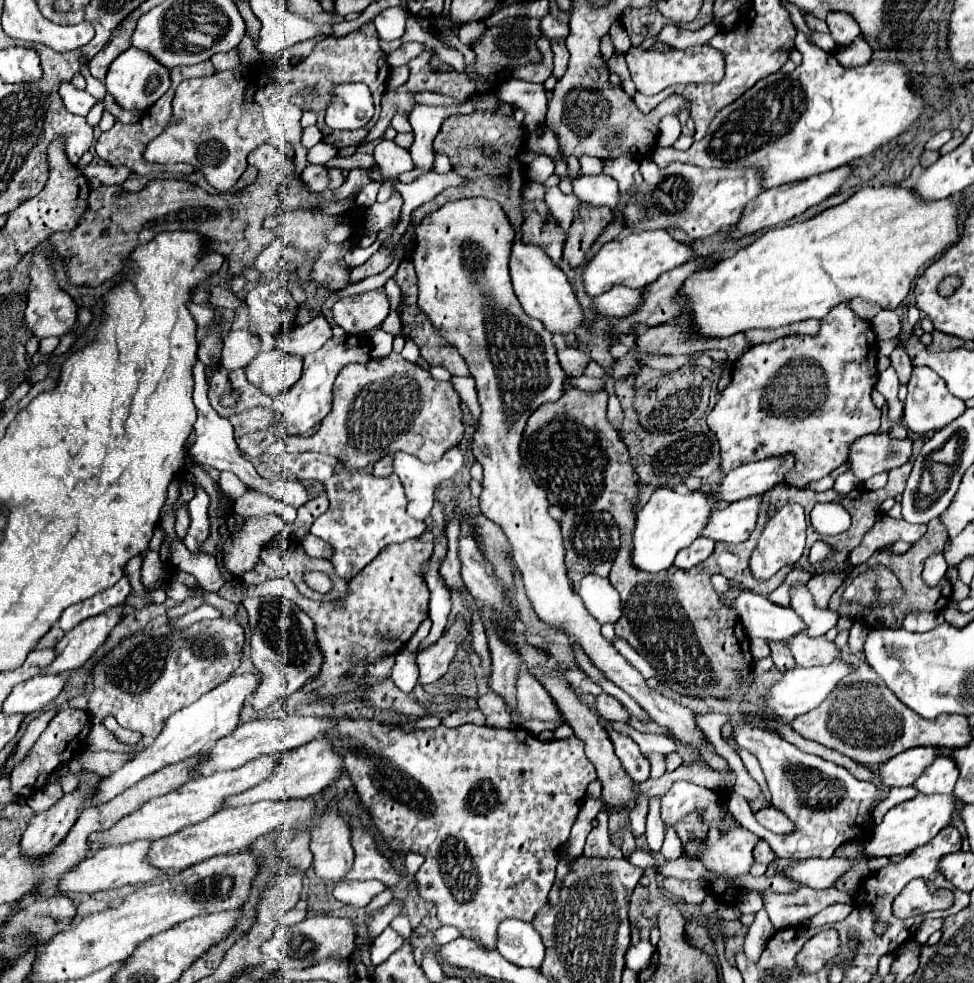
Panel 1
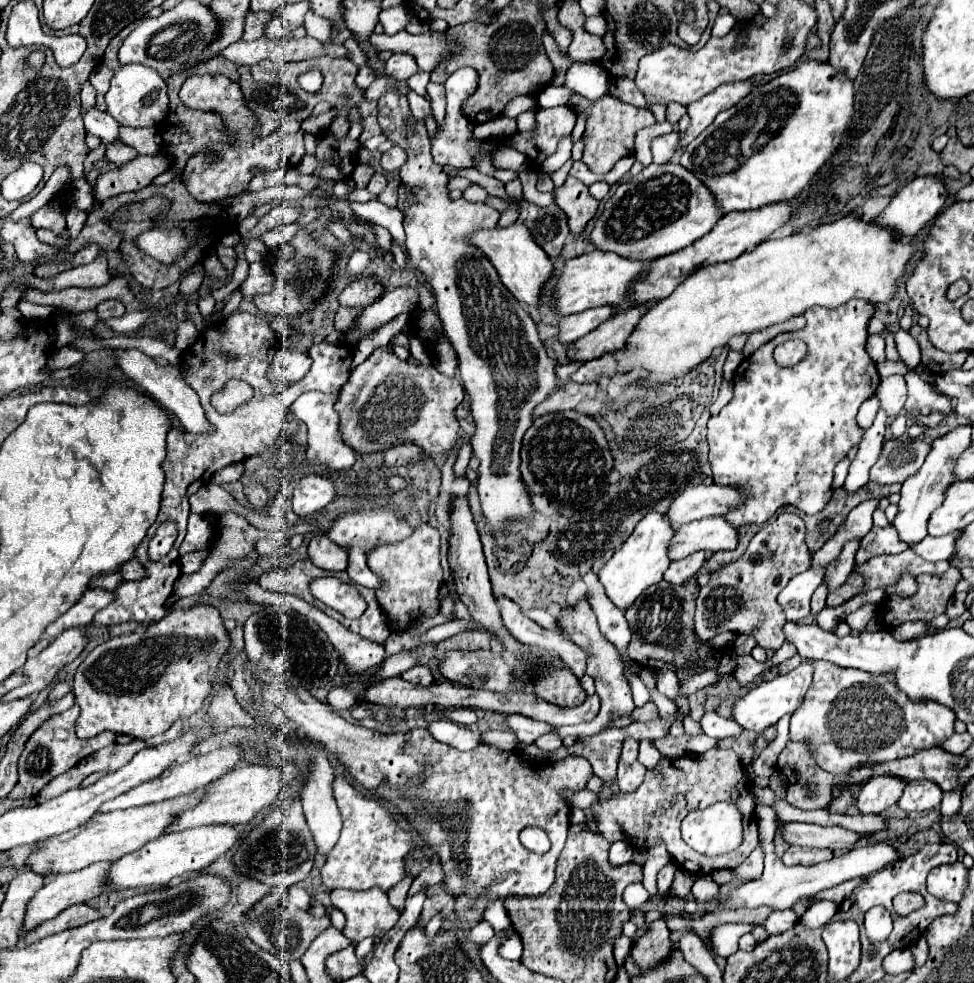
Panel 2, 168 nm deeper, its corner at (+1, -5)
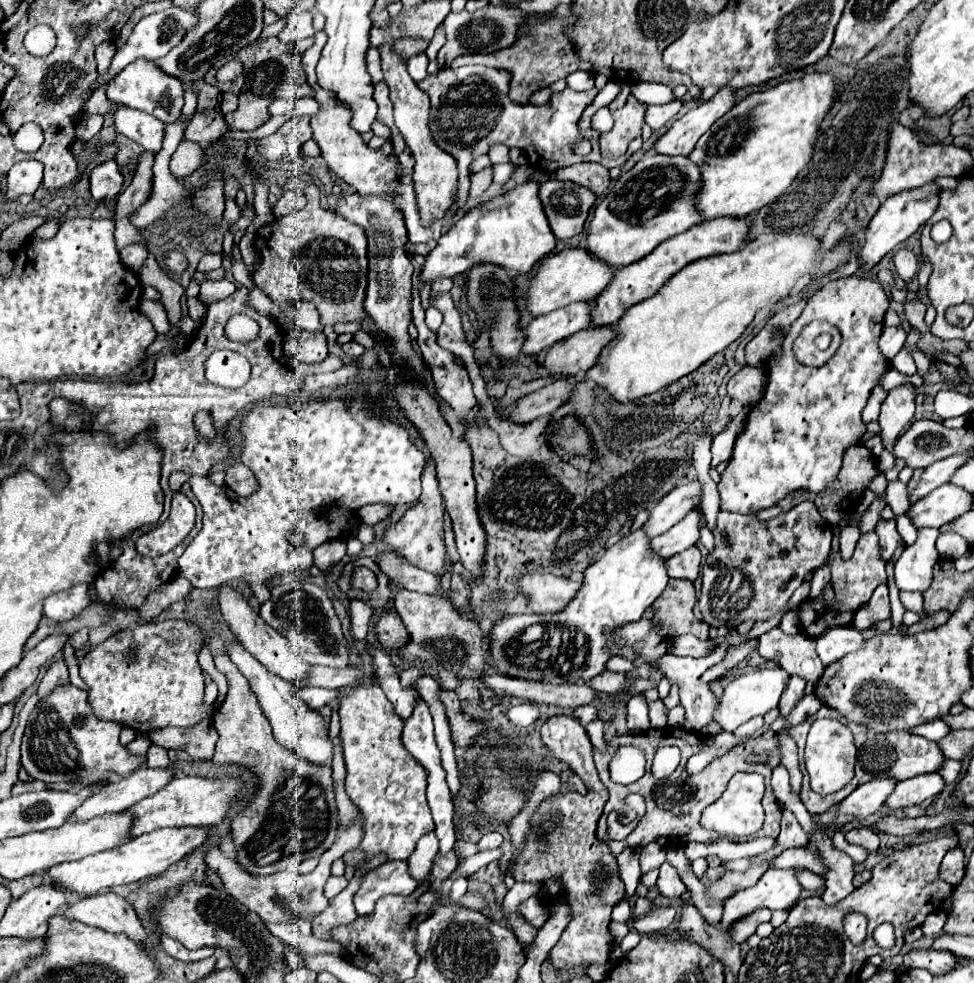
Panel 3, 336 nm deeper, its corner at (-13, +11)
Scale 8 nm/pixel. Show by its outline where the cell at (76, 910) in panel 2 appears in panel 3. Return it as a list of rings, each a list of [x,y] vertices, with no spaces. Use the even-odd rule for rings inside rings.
[[[109,892],[103,896],[89,896],[69,906],[65,912],[67,918],[79,920],[89,926],[103,928],[107,932],[123,932],[131,936],[139,944],[139,948],[147,948],[145,928],[141,926],[135,910],[127,904],[125,898]]]

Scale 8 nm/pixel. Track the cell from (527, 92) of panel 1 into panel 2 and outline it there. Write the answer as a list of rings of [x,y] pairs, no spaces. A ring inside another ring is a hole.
[[[531,108],[531,110],[523,112],[523,114],[519,114],[519,116],[517,116],[517,130],[519,130],[519,132],[535,130],[535,126],[537,126],[535,114],[537,114],[537,108]]]

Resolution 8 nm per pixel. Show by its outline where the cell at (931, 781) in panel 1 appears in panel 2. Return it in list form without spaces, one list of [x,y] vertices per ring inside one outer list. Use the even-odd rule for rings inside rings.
[[[913,780],[905,786],[899,806],[905,812],[923,812],[939,806],[941,798],[943,798],[943,792],[941,788],[937,788],[937,784],[929,780]]]

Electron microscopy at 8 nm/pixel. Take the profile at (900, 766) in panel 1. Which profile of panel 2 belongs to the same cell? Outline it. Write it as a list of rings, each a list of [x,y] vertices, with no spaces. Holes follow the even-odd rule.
[[[877,776],[877,780],[863,784],[855,806],[861,810],[861,814],[881,814],[899,802],[903,788],[905,780],[897,780],[897,776]]]

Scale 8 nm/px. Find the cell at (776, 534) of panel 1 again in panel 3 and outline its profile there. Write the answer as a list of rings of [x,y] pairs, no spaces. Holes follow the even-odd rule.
[[[801,502],[789,512],[783,512],[769,520],[759,520],[755,514],[737,514],[737,512],[719,512],[717,524],[713,530],[715,536],[715,550],[707,554],[705,564],[701,566],[703,572],[703,586],[699,596],[699,610],[703,616],[703,622],[707,622],[713,628],[735,628],[743,620],[765,620],[779,610],[785,608],[791,594],[803,584],[803,576],[823,564],[831,550],[831,538],[833,530],[831,524],[827,524],[817,506],[813,502]]]

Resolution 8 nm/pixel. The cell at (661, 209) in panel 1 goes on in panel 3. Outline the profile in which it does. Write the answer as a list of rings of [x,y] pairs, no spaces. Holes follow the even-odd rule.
[[[645,152],[643,160],[639,160],[629,172],[621,174],[615,186],[609,190],[609,194],[595,208],[587,232],[585,250],[591,252],[591,256],[595,256],[599,262],[609,264],[611,268],[621,268],[631,262],[637,262],[639,258],[653,252],[661,242],[673,238],[675,234],[683,234],[691,226],[701,222],[701,216],[695,210],[695,198],[699,186],[701,186],[699,168],[687,156],[663,156],[663,154]]]

